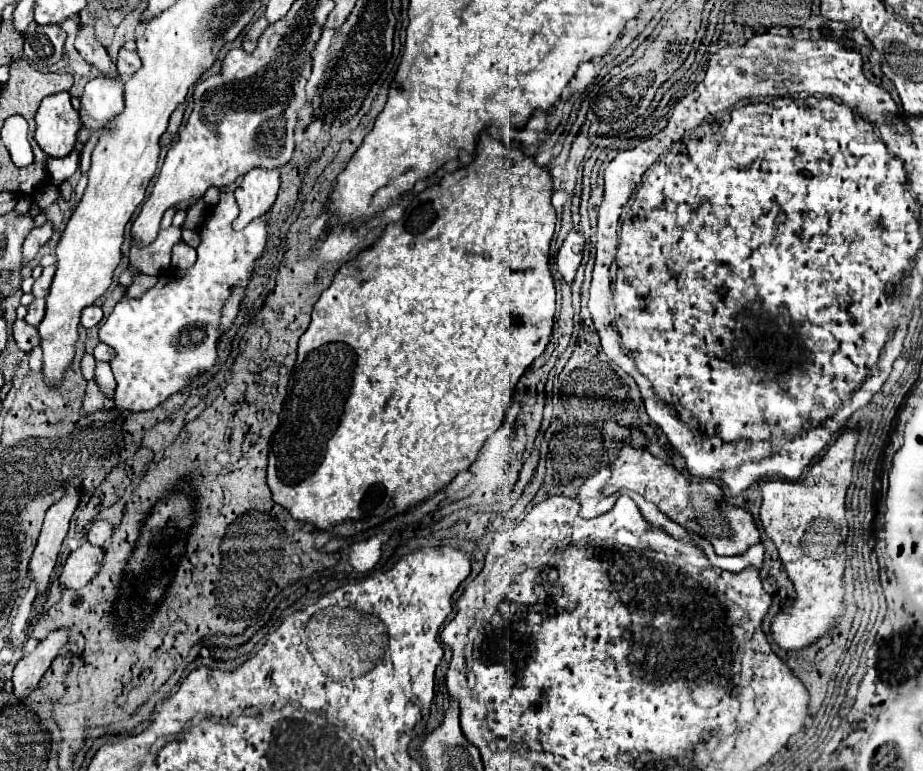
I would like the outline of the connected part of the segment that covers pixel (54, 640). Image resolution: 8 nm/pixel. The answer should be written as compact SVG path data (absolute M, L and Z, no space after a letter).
M56 630L50 632L46 640L42 640L36 650L22 658L16 666L14 666L14 674L12 674L12 692L18 700L26 700L28 694L38 686L40 678L44 676L44 672L48 670L48 666L52 664L52 660L56 658L58 650L66 644L66 630Z

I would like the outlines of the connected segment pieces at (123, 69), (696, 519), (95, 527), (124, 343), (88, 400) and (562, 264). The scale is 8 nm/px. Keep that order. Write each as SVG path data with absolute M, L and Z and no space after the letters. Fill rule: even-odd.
M122 48L120 54L118 54L118 60L116 60L116 68L118 68L118 74L120 74L122 78L132 76L132 74L140 68L140 58L138 58L138 54L132 52L132 50Z
M624 446L620 454L610 464L610 480L604 484L602 494L614 494L622 488L634 490L642 494L646 500L654 502L660 512L664 512L670 520L678 522L686 530L692 530L694 534L706 538L718 556L736 556L744 554L750 546L760 544L760 534L754 524L752 514L746 508L736 506L724 506L722 502L722 488L714 484L712 480L696 482L686 478L682 472L678 472L672 464L666 464L664 460L652 456L646 450L636 450L632 446ZM630 452L636 452L630 456Z
M96 520L92 522L88 534L86 534L86 540L92 544L92 546L104 546L112 536L112 526L110 522L104 522L104 520Z
M222 192L218 206L206 216L200 228L200 246L198 246L198 260L194 266L186 270L168 270L168 274L162 274L158 278L158 284L148 290L140 300L126 298L116 304L114 312L108 316L108 320L100 326L100 340L114 348L116 356L110 360L114 378L118 380L116 396L114 396L114 410L116 412L142 412L152 410L160 402L164 402L170 394L180 392L192 378L200 374L200 370L208 370L216 362L216 348L214 340L230 330L230 324L234 322L244 290L248 286L248 280L252 276L256 260L262 256L266 248L266 222L264 218L258 218L250 222L244 230L236 232L232 230L232 222L238 216L238 206L232 196L232 192ZM174 342L182 342L182 348L178 348Z
M90 380L88 384L86 384L86 394L84 394L84 414L94 414L94 412L98 412L98 410L102 410L104 408L104 396L100 394L100 390L98 390L98 386L96 386L96 382L94 380Z
M570 232L556 256L556 266L558 266L558 272L562 274L564 282L572 282L574 276L576 276L576 270L582 262L582 248L584 248L584 236L582 232Z

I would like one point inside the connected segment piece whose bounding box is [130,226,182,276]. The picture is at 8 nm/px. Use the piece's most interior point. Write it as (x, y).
(156, 258)

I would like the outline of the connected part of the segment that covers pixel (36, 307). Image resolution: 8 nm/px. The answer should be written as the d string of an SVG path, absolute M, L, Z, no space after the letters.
M34 300L30 306L28 306L28 314L26 314L26 322L30 324L30 326L38 326L40 322L42 322L42 318L44 318L44 304L46 304L46 300Z

